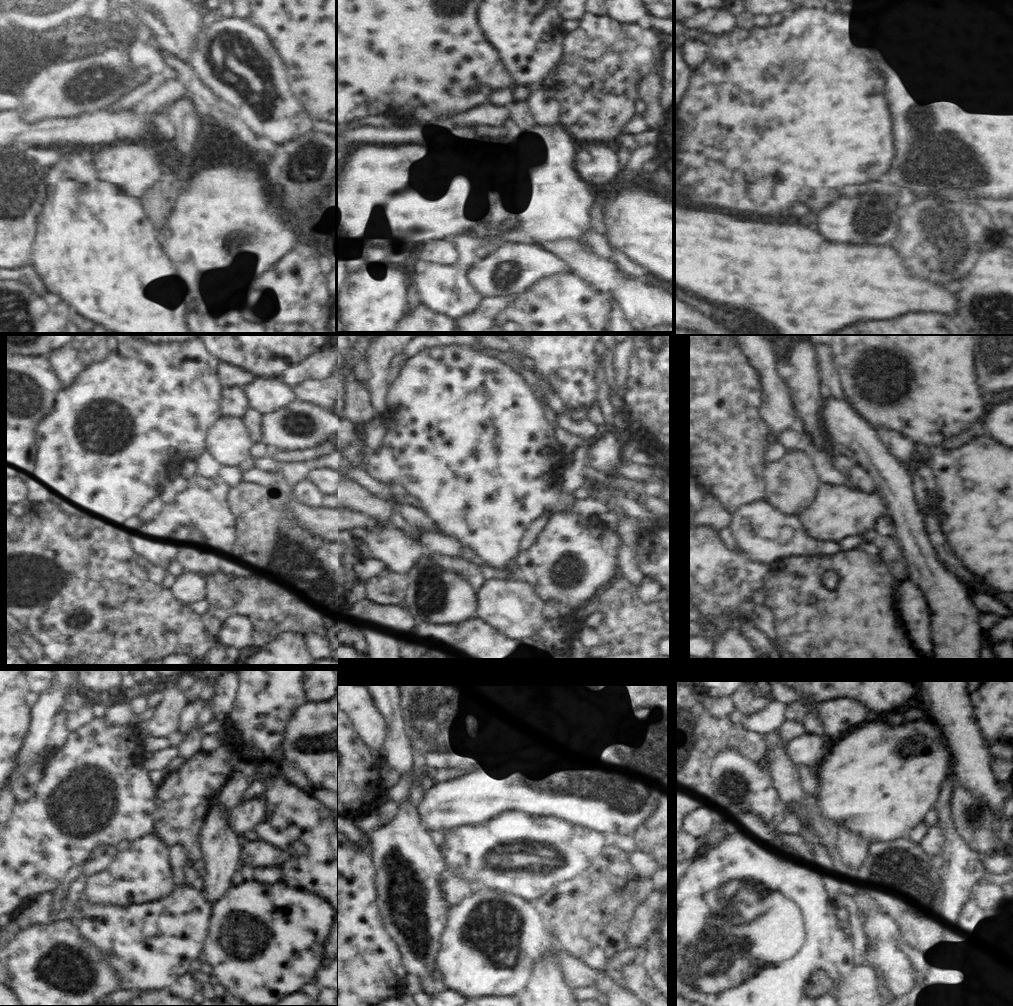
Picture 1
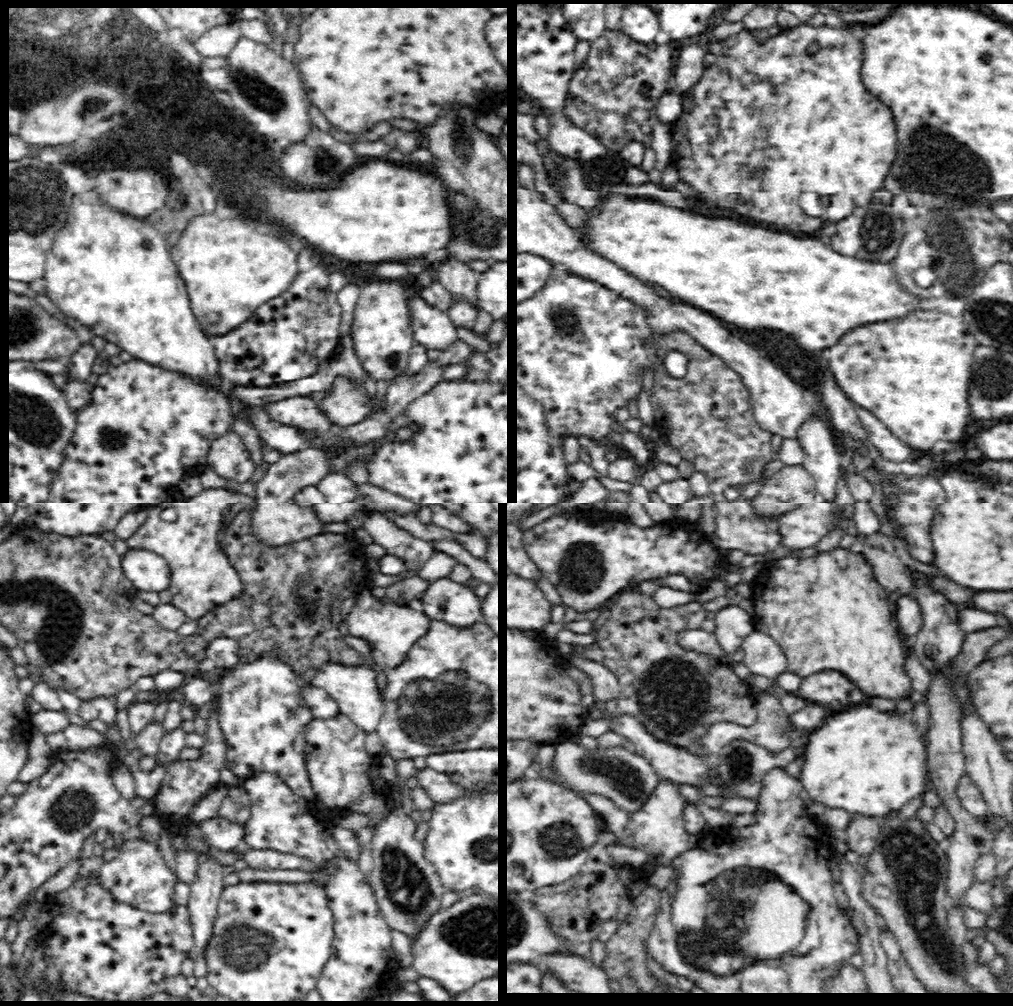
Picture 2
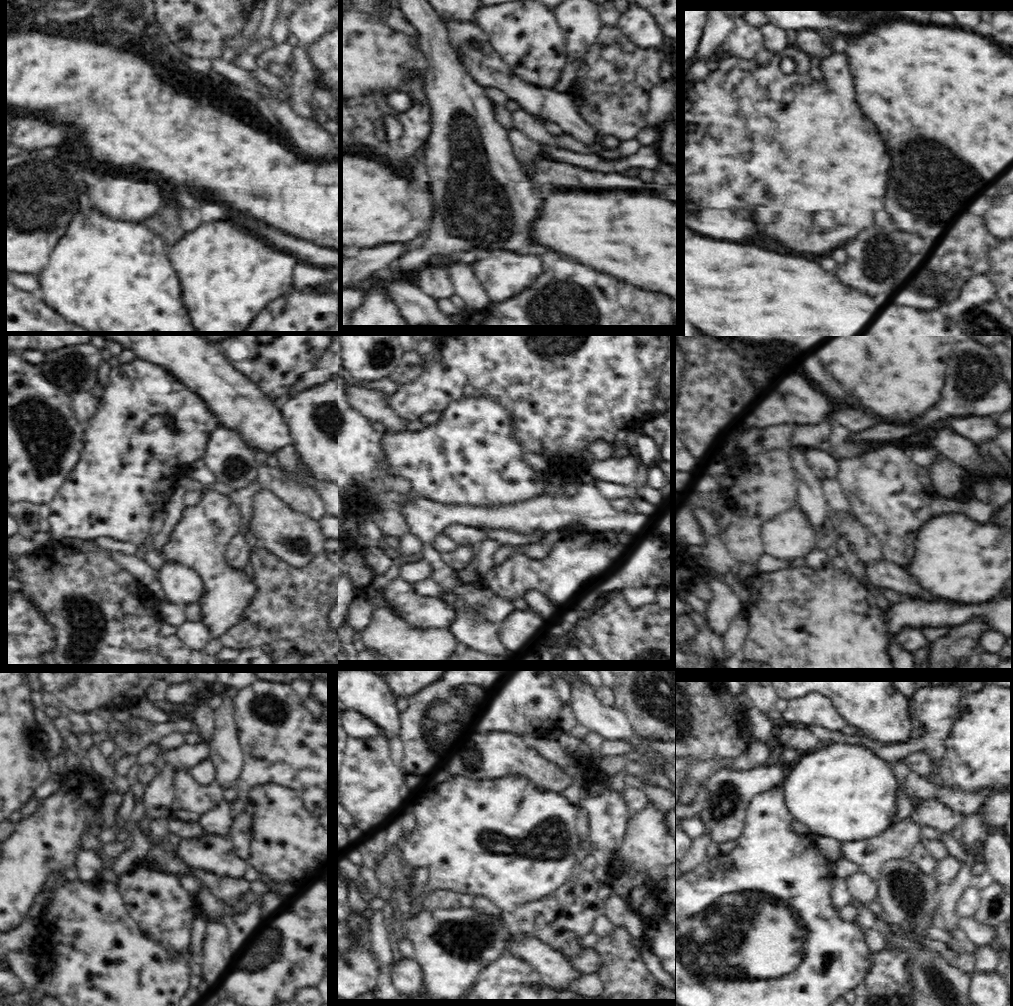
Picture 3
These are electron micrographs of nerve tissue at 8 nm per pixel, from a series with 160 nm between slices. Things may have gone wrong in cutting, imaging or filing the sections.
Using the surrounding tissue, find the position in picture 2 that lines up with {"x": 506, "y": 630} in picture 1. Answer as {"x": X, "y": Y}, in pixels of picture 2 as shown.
{"x": 521, "y": 613}

